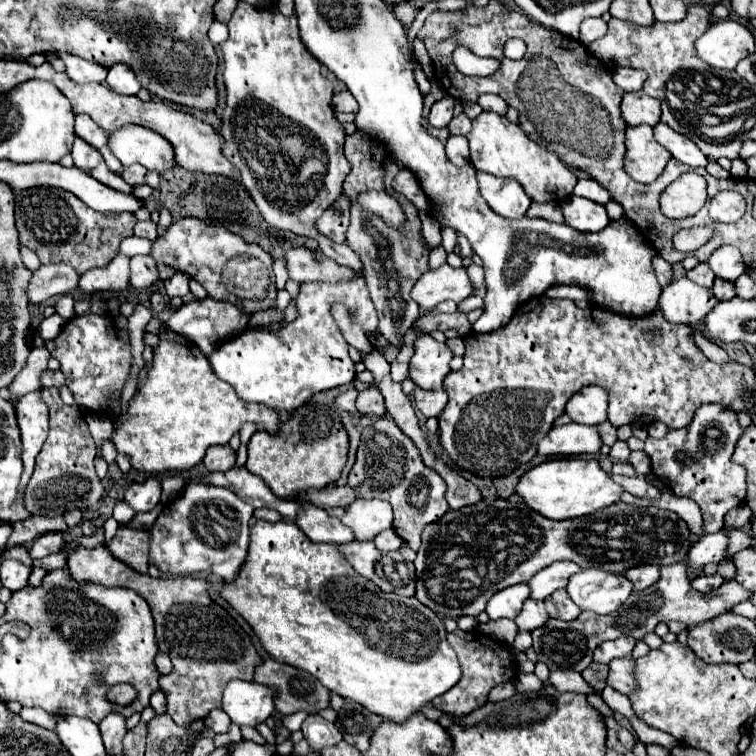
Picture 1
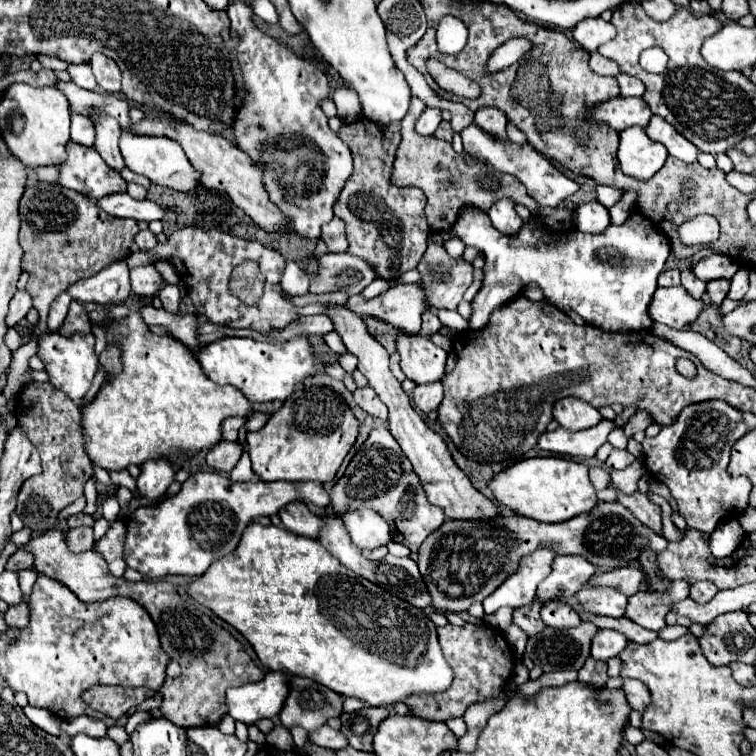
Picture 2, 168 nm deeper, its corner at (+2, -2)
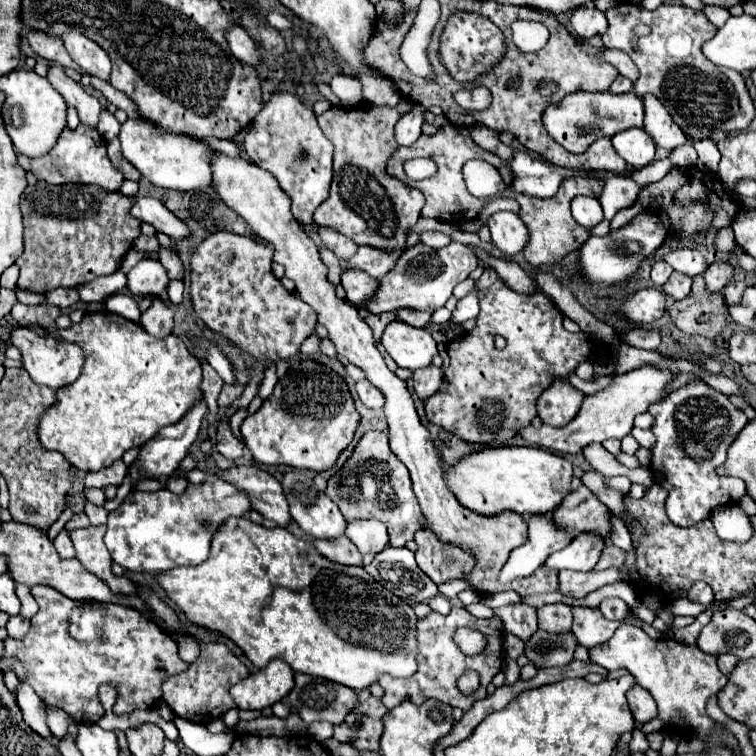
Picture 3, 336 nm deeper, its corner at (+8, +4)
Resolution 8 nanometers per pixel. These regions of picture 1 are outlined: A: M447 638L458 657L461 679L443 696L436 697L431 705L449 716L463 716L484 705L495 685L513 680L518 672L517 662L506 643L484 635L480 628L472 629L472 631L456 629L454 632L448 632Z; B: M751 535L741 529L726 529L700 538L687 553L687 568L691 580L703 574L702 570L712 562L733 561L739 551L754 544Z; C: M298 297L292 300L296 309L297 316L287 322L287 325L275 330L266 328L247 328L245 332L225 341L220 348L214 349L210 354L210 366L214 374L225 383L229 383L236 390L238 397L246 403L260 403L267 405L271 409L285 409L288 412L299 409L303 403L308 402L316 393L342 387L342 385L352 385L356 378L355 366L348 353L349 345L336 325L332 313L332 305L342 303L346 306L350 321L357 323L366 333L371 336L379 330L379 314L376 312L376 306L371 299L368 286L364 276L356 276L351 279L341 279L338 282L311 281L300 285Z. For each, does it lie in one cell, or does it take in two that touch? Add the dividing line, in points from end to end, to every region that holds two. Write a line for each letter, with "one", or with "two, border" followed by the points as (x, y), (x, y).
A: one
B: two, border (723, 530), (727, 538), (723, 560)
C: one

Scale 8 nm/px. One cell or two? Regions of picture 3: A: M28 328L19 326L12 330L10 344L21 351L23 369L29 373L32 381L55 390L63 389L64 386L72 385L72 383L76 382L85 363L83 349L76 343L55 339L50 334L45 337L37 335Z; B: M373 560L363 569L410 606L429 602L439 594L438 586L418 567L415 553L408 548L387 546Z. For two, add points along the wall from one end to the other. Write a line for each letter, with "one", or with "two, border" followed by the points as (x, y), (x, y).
A: one
B: one

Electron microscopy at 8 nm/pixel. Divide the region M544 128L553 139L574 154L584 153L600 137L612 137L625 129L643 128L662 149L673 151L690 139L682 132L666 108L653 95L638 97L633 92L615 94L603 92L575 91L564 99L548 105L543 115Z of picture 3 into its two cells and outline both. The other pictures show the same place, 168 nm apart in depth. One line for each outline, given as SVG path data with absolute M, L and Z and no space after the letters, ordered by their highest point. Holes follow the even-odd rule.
M575 91L564 99L548 105L543 122L553 139L574 154L584 153L600 137L612 137L625 129L643 128L644 102L633 92L615 94L603 92Z
M653 95L642 98L644 102L643 129L654 140L654 144L662 149L673 151L690 139L682 132L666 108Z

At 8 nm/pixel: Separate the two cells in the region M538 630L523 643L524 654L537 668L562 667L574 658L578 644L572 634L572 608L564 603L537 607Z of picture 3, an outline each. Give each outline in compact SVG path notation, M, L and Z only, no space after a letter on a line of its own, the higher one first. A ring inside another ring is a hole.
M564 603L544 604L537 607L538 628L548 633L562 633L571 630L572 608Z
M538 629L523 643L524 654L537 668L562 667L574 658L578 640L572 630L548 633Z

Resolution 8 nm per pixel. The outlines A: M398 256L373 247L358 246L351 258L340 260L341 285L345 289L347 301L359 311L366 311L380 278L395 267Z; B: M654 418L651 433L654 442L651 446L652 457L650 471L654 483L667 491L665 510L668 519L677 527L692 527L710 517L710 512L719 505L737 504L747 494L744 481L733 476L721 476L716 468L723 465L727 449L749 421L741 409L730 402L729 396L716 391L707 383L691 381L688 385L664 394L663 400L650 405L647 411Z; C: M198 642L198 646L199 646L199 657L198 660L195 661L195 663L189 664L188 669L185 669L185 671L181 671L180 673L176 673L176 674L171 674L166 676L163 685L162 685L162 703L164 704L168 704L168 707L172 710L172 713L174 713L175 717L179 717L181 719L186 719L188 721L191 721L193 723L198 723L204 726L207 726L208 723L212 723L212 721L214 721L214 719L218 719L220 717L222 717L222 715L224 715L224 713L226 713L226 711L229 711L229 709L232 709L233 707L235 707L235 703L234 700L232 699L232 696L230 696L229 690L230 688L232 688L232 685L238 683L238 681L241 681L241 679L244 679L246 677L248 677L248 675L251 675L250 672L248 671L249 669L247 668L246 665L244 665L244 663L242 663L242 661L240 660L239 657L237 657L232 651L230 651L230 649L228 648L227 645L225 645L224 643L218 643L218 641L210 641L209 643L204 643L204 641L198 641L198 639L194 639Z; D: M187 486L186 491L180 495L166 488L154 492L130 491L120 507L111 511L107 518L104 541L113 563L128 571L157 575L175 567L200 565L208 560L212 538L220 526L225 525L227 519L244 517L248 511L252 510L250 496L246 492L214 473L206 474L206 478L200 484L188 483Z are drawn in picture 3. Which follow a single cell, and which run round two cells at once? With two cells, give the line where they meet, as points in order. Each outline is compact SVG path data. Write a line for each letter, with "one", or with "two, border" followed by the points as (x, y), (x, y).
A: two, border (341, 272), (354, 268), (374, 276), (378, 280)
B: one
C: one
D: one

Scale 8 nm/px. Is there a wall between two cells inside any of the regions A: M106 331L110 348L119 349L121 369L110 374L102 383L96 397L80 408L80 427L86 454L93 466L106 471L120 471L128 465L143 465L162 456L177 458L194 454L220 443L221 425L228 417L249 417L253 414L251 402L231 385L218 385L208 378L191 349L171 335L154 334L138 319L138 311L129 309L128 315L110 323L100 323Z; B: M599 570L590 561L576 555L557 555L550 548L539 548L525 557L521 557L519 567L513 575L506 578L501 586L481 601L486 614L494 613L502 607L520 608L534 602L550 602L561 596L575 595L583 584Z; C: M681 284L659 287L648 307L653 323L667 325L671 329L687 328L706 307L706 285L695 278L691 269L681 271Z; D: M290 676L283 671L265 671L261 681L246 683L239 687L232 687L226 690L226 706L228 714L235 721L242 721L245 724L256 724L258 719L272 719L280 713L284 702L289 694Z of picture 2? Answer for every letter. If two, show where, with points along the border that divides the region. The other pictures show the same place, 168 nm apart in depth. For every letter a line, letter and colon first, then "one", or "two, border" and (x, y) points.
A: one
B: two, border (557, 555), (553, 559), (551, 570), (537, 585), (536, 598)
C: two, border (681, 283), (681, 286), (693, 298), (704, 299)
D: one

